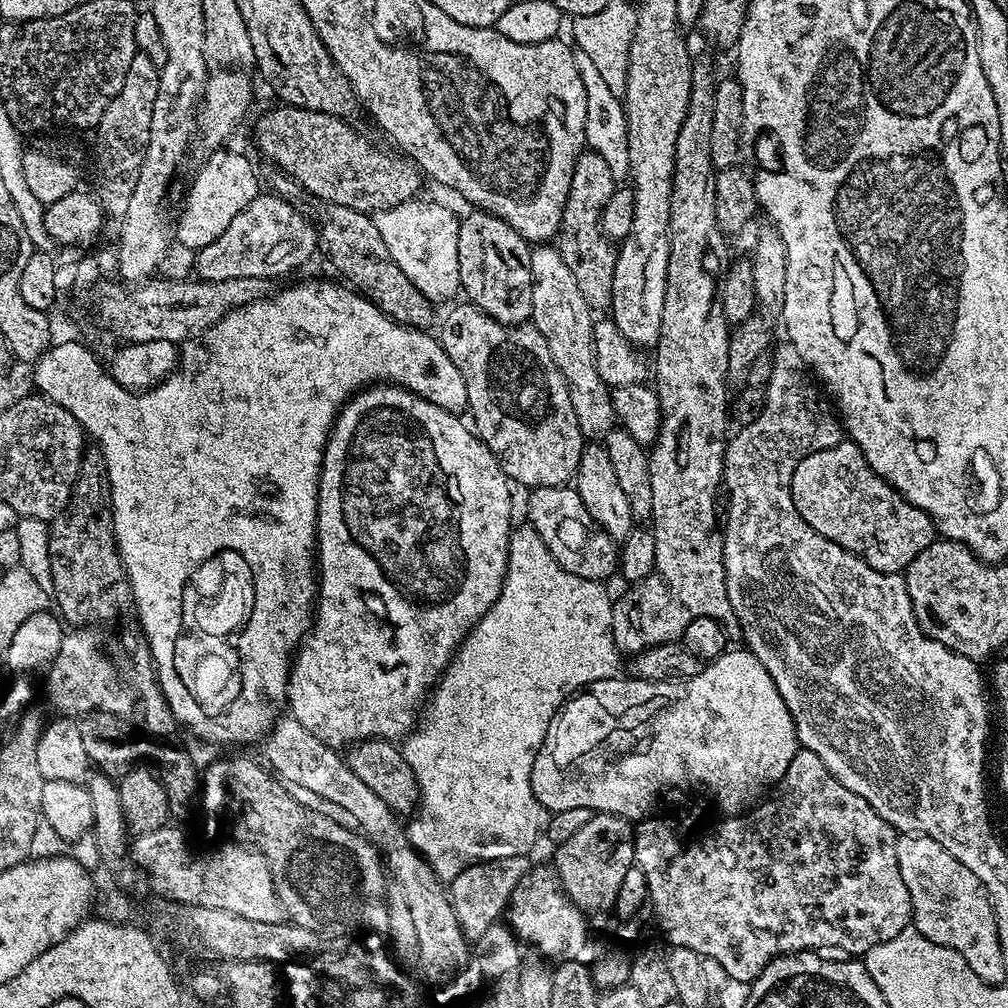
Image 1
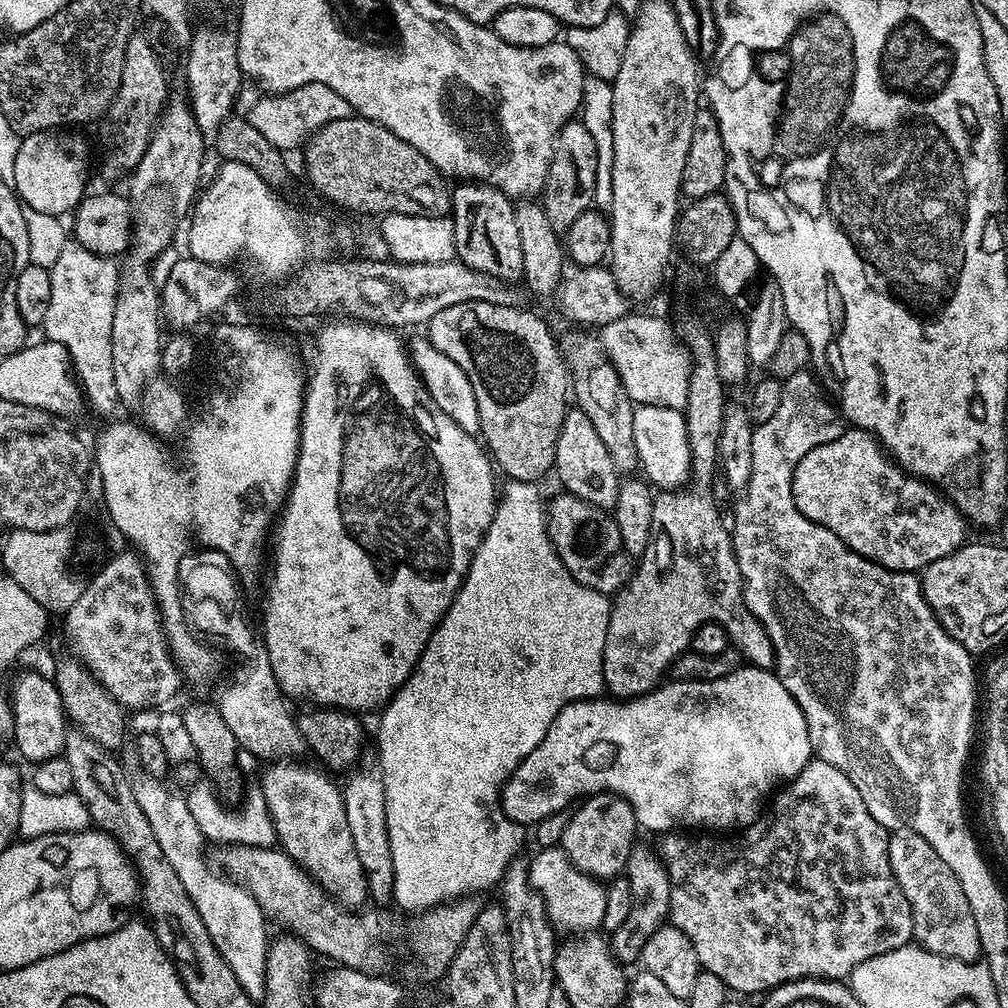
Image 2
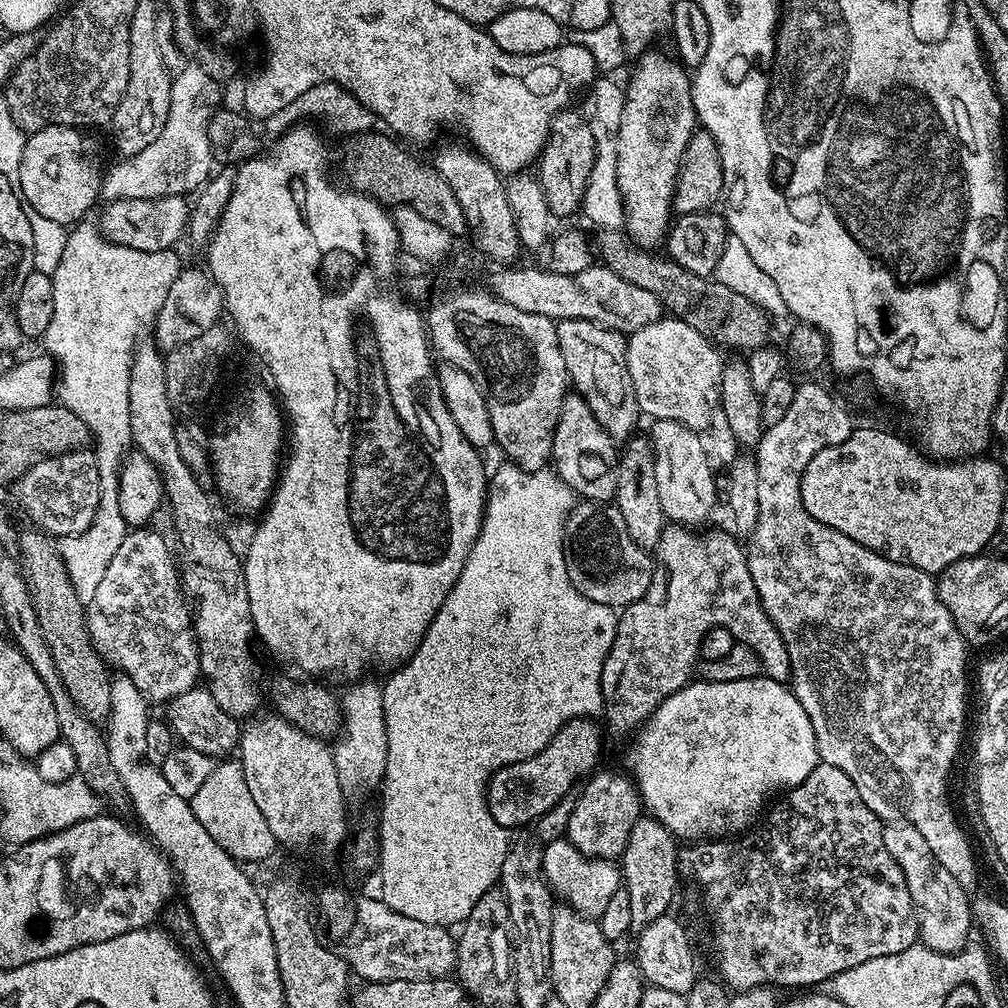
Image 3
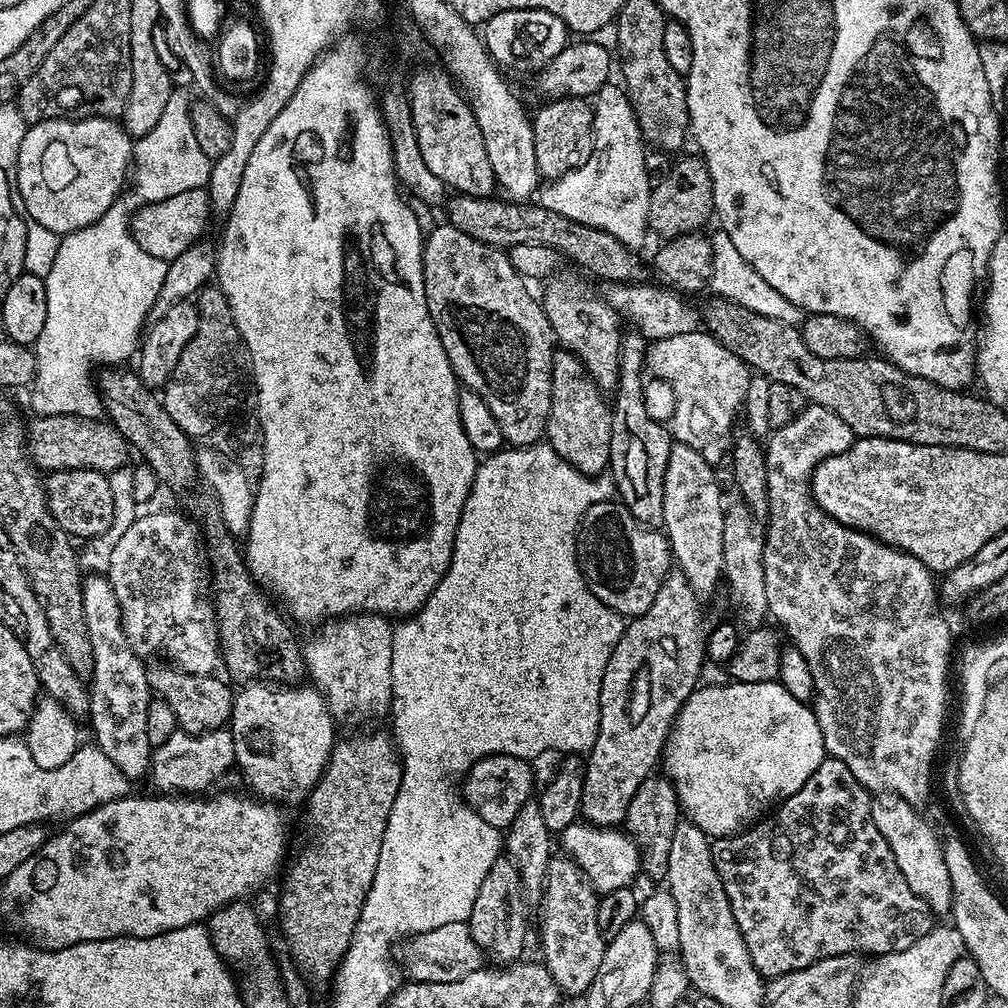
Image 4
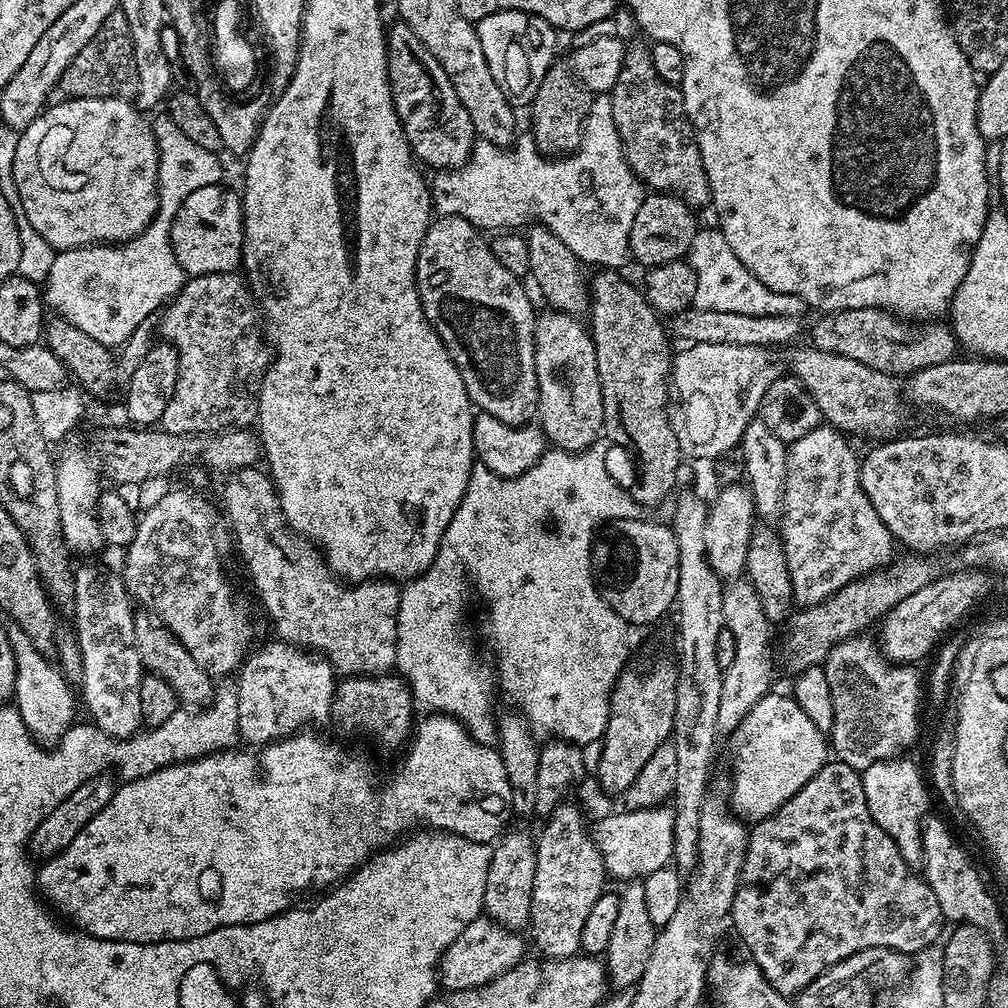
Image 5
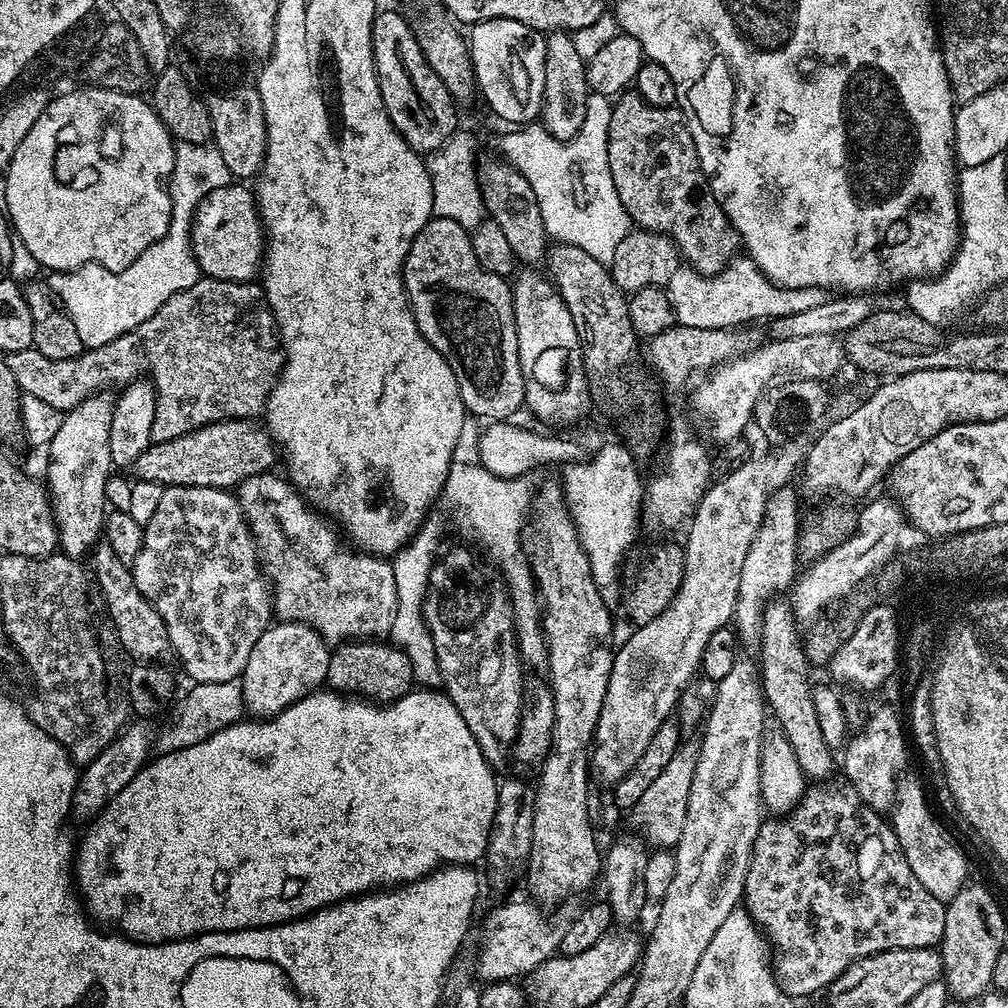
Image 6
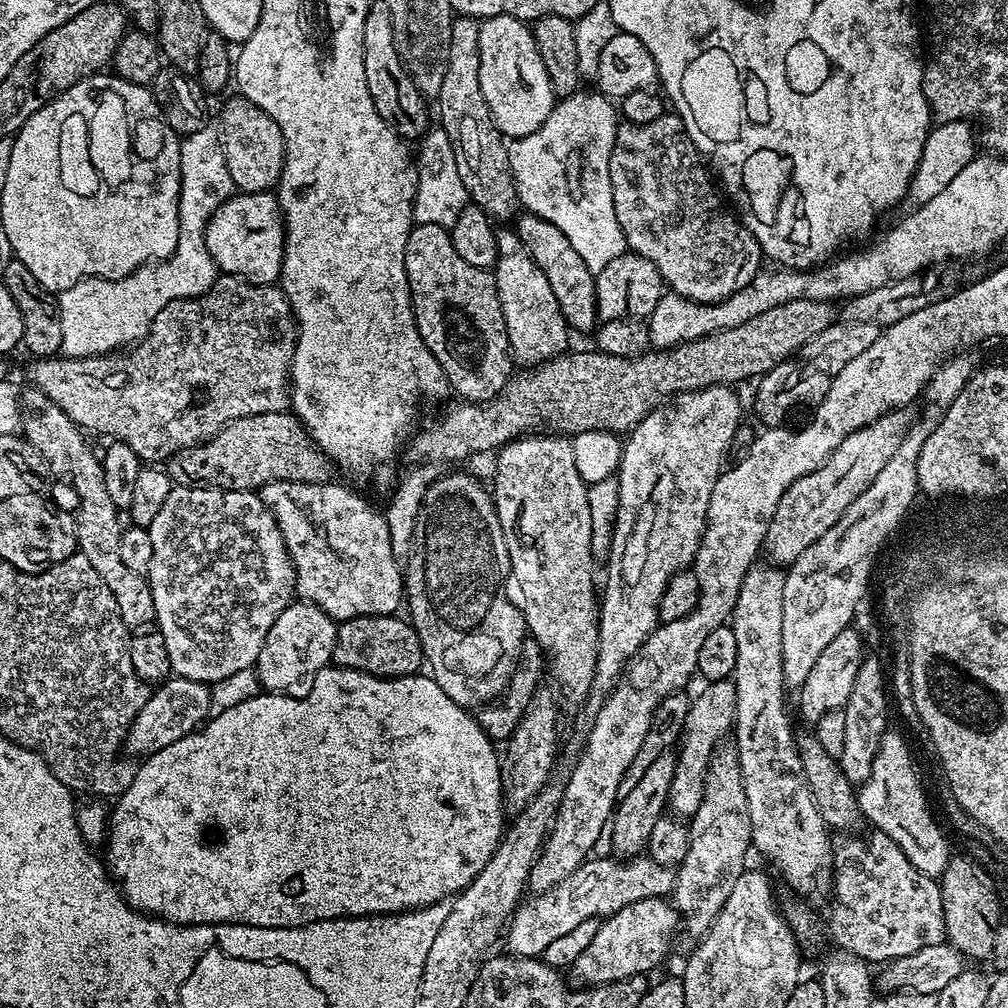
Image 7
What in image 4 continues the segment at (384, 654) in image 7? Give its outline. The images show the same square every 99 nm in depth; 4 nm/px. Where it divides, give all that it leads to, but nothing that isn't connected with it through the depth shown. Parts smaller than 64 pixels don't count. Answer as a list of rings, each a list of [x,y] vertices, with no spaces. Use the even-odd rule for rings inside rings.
[[[372,726],[369,732],[360,732],[364,730],[356,730],[353,736],[342,735],[335,741],[332,753],[329,756],[328,765],[321,774],[320,781],[317,782],[316,787],[311,791],[307,797],[306,804],[308,804],[308,828],[312,831],[312,841],[309,842],[305,848],[300,848],[296,853],[291,853],[290,863],[287,865],[284,876],[284,889],[280,892],[280,928],[284,931],[284,940],[288,943],[288,952],[292,955],[292,960],[295,967],[298,969],[301,977],[305,981],[311,982],[313,980],[316,984],[327,985],[329,981],[336,975],[337,968],[340,963],[344,961],[346,950],[352,941],[354,930],[360,921],[362,914],[362,906],[366,894],[370,894],[370,886],[374,882],[374,870],[378,870],[378,854],[382,854],[382,838],[386,834],[386,822],[390,818],[390,806],[394,806],[394,798],[398,798],[398,790],[402,782],[402,770],[400,769],[400,758],[398,749],[396,747],[395,739],[387,731],[384,732],[380,726]]]

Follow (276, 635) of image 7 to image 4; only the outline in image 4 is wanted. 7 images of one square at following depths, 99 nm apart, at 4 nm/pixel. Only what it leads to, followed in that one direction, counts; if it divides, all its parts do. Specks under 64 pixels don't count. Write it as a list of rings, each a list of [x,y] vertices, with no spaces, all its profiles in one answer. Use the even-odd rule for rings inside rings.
[[[253,682],[251,684],[243,685],[233,697],[233,704],[231,710],[231,718],[228,723],[228,729],[234,738],[234,750],[237,769],[242,770],[242,774],[247,784],[253,789],[250,789],[259,799],[266,802],[294,802],[301,798],[305,799],[311,791],[316,787],[320,781],[321,774],[324,773],[328,765],[329,756],[332,753],[333,746],[336,741],[336,723],[332,716],[329,714],[328,707],[325,704],[324,696],[321,695],[319,689],[312,687],[308,684],[299,685],[284,685],[284,684],[271,684],[268,682]]]

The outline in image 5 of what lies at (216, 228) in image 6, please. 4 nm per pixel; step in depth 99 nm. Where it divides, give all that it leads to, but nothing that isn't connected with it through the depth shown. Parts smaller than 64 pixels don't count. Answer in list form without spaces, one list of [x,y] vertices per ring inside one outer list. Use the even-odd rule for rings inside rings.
[[[207,184],[194,190],[194,194],[190,194],[190,198],[186,198],[188,204],[182,202],[184,212],[178,210],[180,228],[184,228],[184,232],[180,232],[180,236],[184,236],[184,248],[188,248],[188,236],[192,236],[192,244],[200,244],[200,248],[204,248],[204,244],[212,244],[212,256],[208,256],[208,252],[200,252],[200,256],[180,256],[177,261],[184,266],[185,273],[195,273],[195,275],[201,276],[211,272],[236,272],[241,267],[244,259],[242,196],[239,191],[234,192],[228,186],[223,192],[216,192],[219,186],[220,184]],[[216,200],[220,200],[220,208],[216,208]],[[216,212],[220,212],[220,256],[216,256],[216,240],[204,240],[204,236],[216,236],[216,220],[212,220],[212,216],[216,216]],[[188,228],[192,228],[192,232],[188,232]]]

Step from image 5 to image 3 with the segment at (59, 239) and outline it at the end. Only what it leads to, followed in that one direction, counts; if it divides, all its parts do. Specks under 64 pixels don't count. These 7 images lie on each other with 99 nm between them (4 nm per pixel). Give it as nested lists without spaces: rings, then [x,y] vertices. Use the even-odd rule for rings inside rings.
[[[52,124],[25,139],[18,192],[42,217],[72,226],[95,206],[102,192],[102,168],[100,172],[100,156],[88,136],[79,128]]]

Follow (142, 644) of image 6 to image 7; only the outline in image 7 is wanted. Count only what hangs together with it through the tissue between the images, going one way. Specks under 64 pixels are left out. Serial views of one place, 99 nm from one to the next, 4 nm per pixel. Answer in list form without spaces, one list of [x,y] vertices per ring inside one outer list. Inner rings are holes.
[[[31,386],[25,388],[25,392],[22,392],[18,400],[22,417],[22,435],[29,446],[39,454],[41,460],[50,462],[51,471],[53,468],[58,475],[68,476],[77,498],[80,499],[80,509],[75,509],[74,512],[76,546],[79,555],[86,557],[90,561],[90,566],[98,570],[102,582],[110,586],[110,594],[114,594],[114,602],[118,602],[118,614],[124,625],[129,630],[147,629],[156,619],[154,594],[148,585],[147,576],[129,570],[122,563],[120,553],[122,512],[114,506],[114,502],[110,502],[101,457],[88,445],[89,437],[85,435],[79,424],[68,417],[66,410],[50,402],[50,398],[46,398],[46,394],[42,394],[38,389]]]

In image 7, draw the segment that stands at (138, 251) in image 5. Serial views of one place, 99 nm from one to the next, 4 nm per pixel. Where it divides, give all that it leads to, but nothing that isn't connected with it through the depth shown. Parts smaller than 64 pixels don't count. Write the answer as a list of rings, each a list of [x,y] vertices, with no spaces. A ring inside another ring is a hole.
[[[206,126],[194,134],[183,137],[180,142],[180,201],[178,202],[178,246],[174,254],[163,262],[139,268],[131,276],[120,280],[103,280],[97,276],[89,276],[79,280],[74,286],[59,293],[58,305],[62,324],[62,344],[60,352],[69,356],[102,356],[115,353],[123,344],[135,345],[143,340],[150,330],[154,318],[171,300],[191,300],[209,292],[212,283],[218,279],[218,269],[214,258],[210,258],[210,250],[206,250],[206,230],[212,215],[228,199],[234,195],[230,170],[226,170],[226,158],[222,136],[215,127]]]

